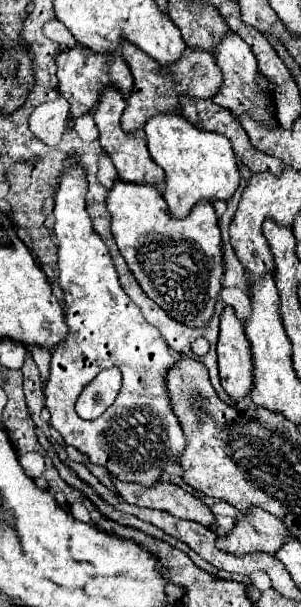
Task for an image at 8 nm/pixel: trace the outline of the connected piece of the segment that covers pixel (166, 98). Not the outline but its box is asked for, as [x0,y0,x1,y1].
[122,43,222,133]

